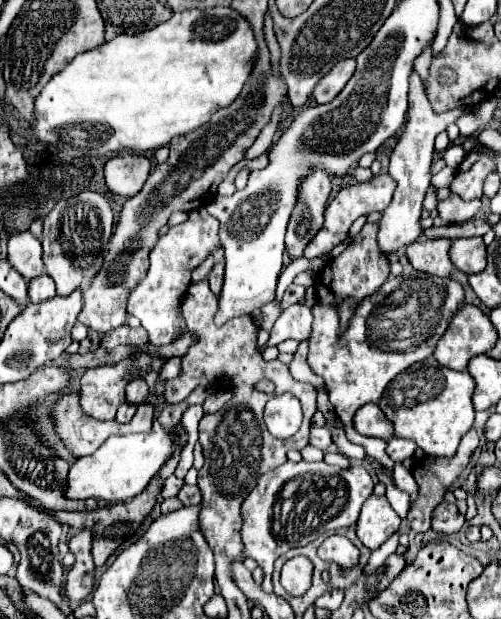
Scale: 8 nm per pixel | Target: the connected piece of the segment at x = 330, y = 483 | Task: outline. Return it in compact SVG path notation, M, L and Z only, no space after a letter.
M285 462L273 472L267 472L257 480L257 486L249 492L249 496L241 504L241 518L243 518L243 528L241 528L241 538L245 544L245 558L253 558L265 572L263 580L263 590L273 592L271 584L271 572L273 572L273 562L287 552L289 548L295 546L305 546L313 540L317 540L323 532L339 530L339 528L349 528L357 522L359 512L363 502L371 496L373 490L373 480L365 468L353 466L353 468L337 468L337 466L327 466L325 462Z

